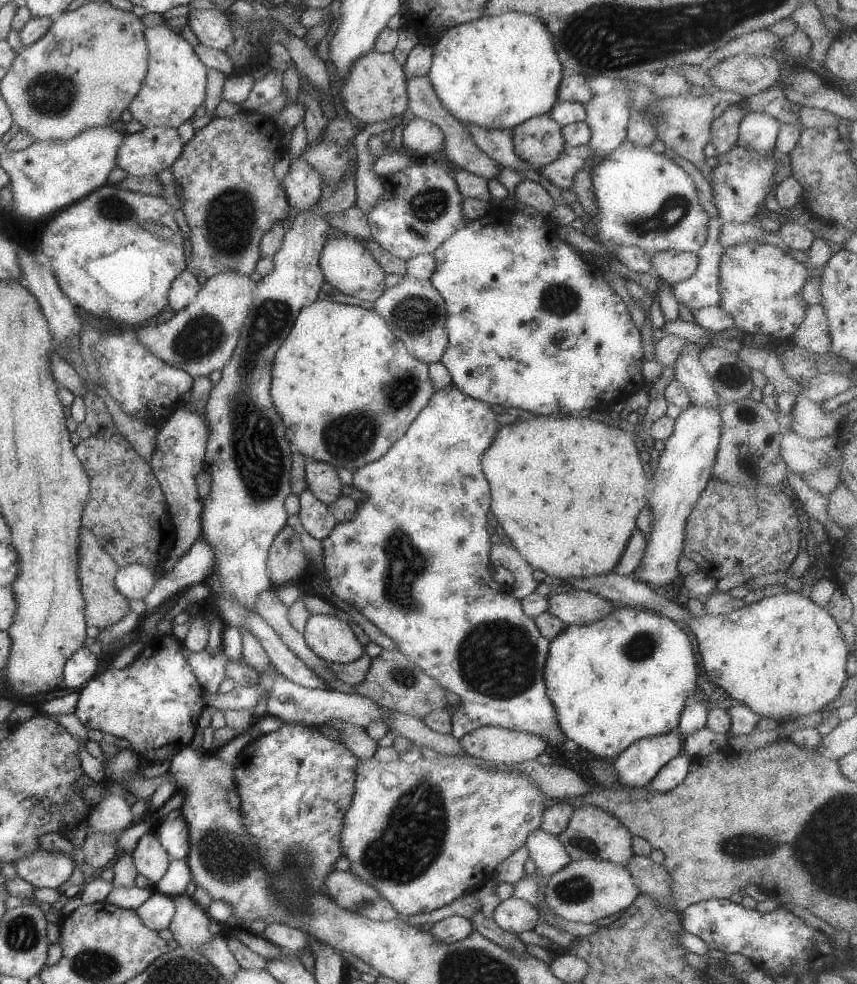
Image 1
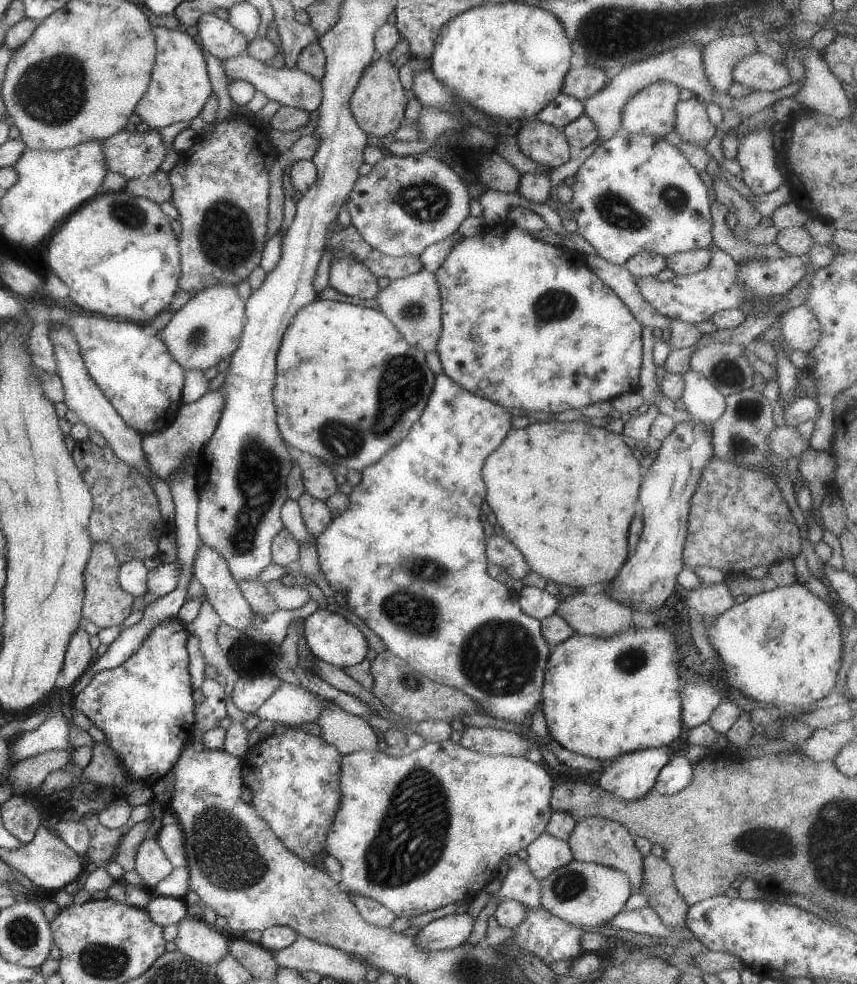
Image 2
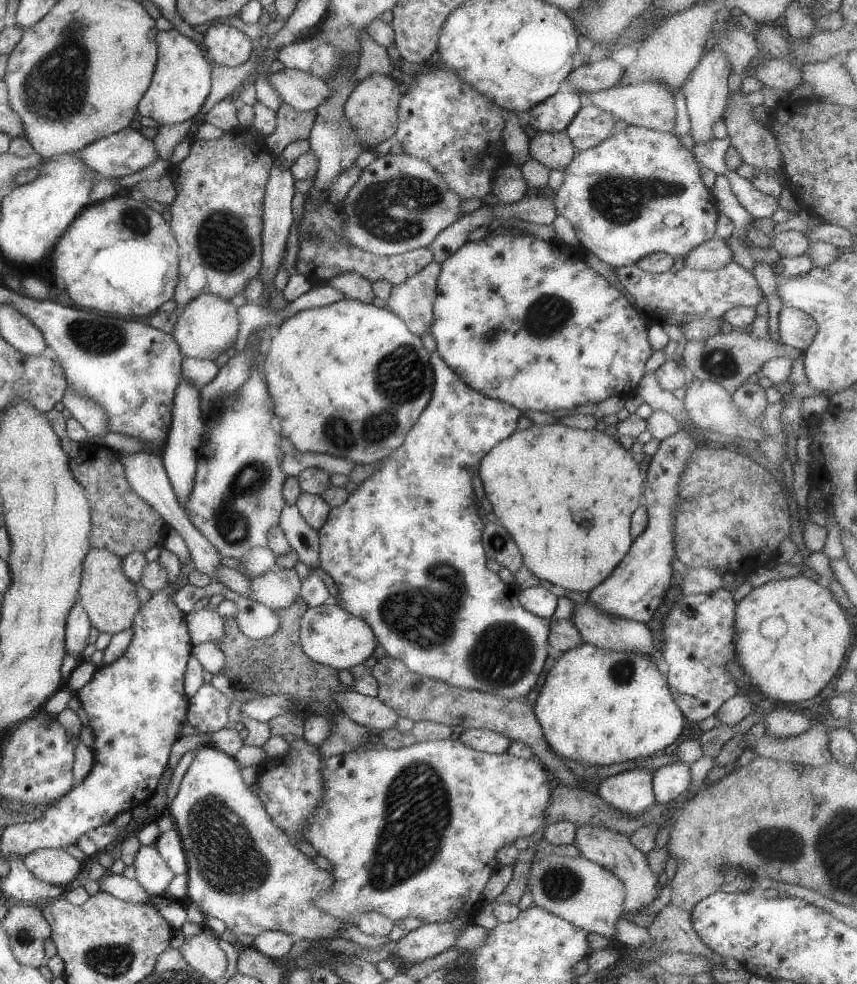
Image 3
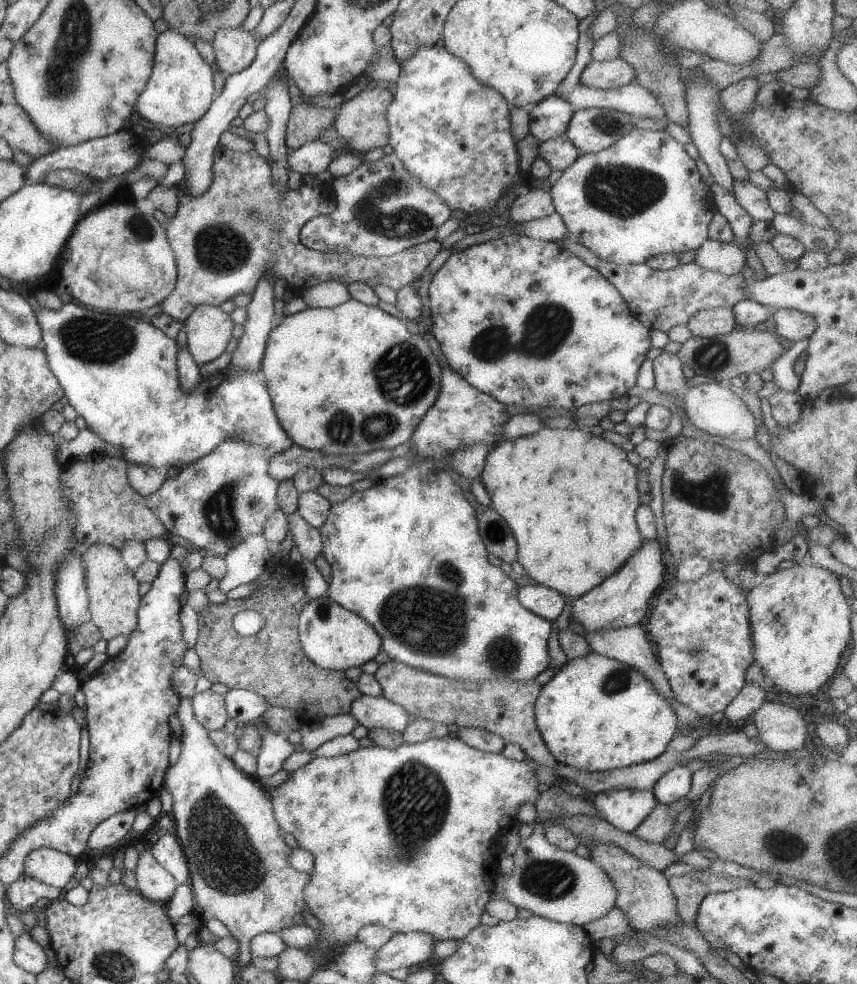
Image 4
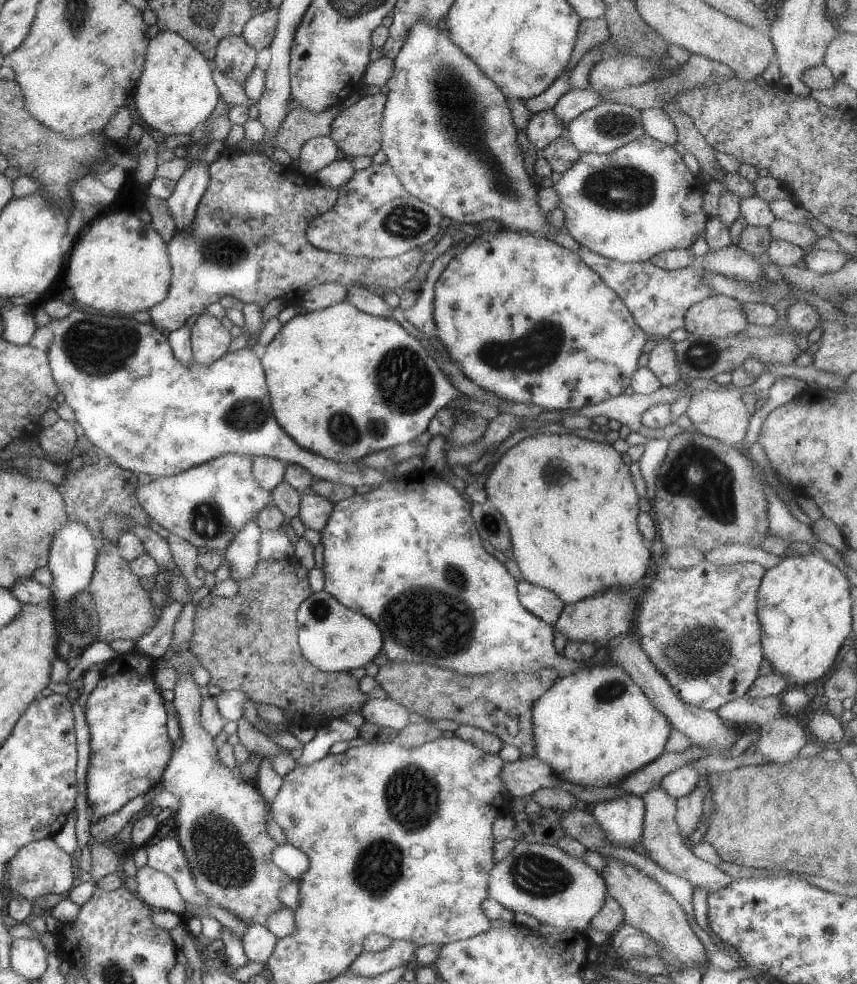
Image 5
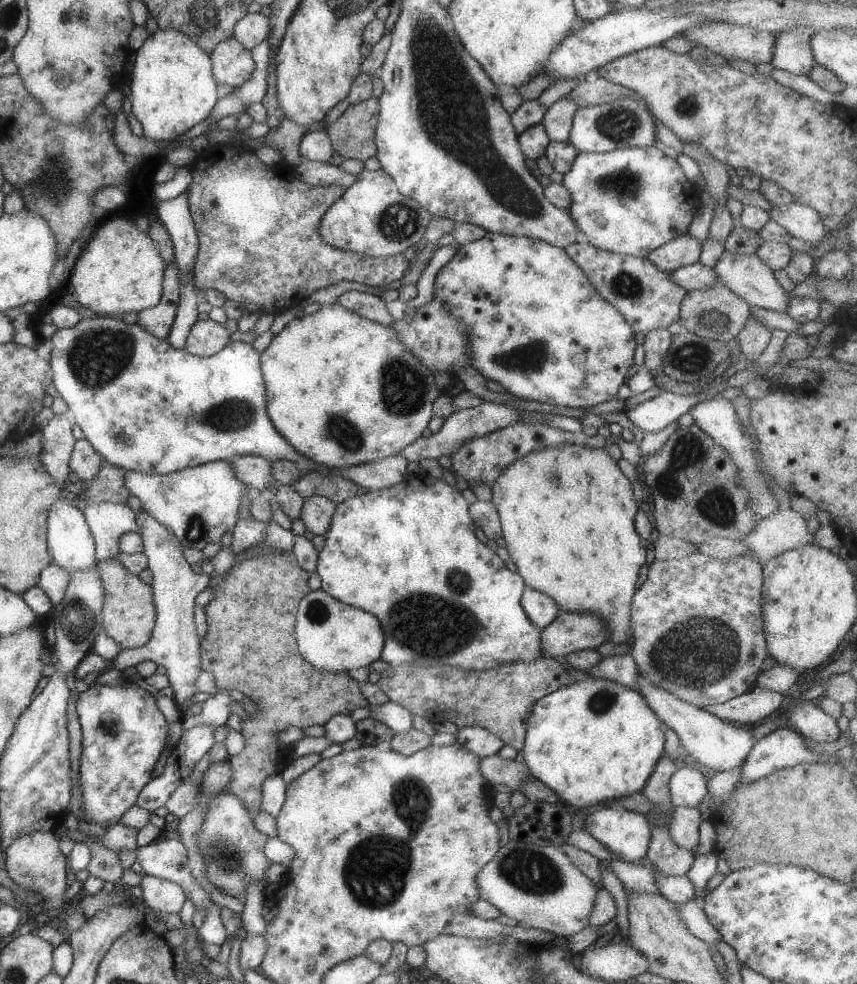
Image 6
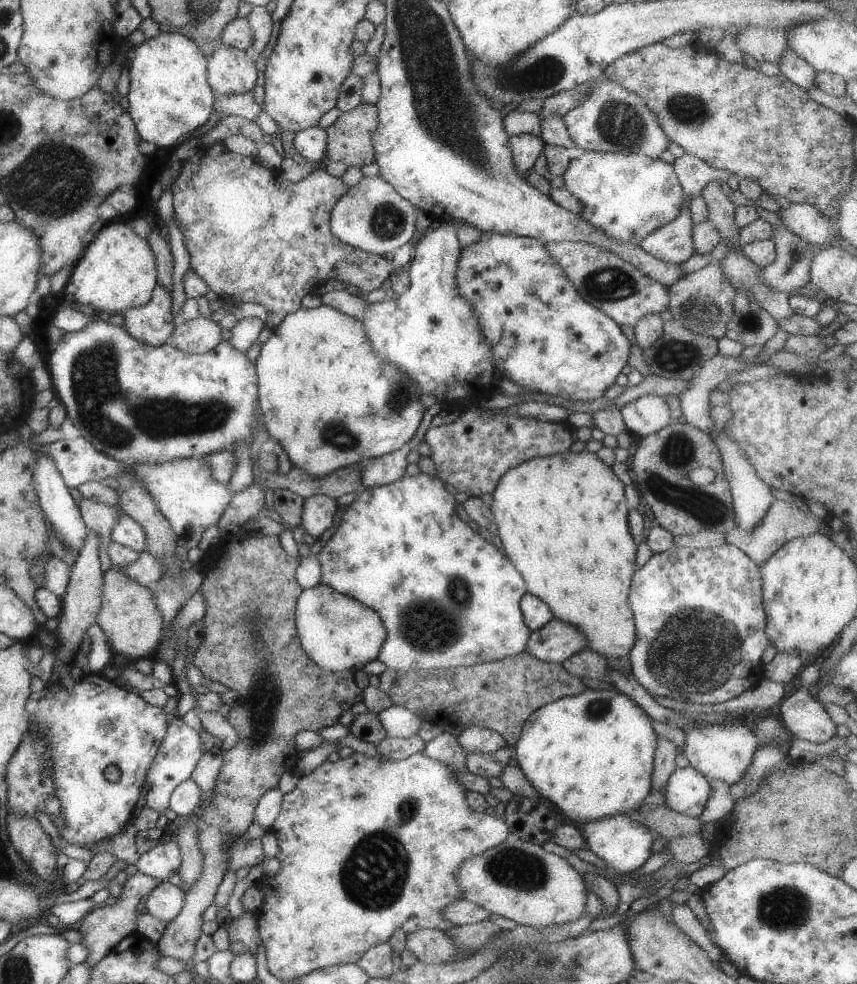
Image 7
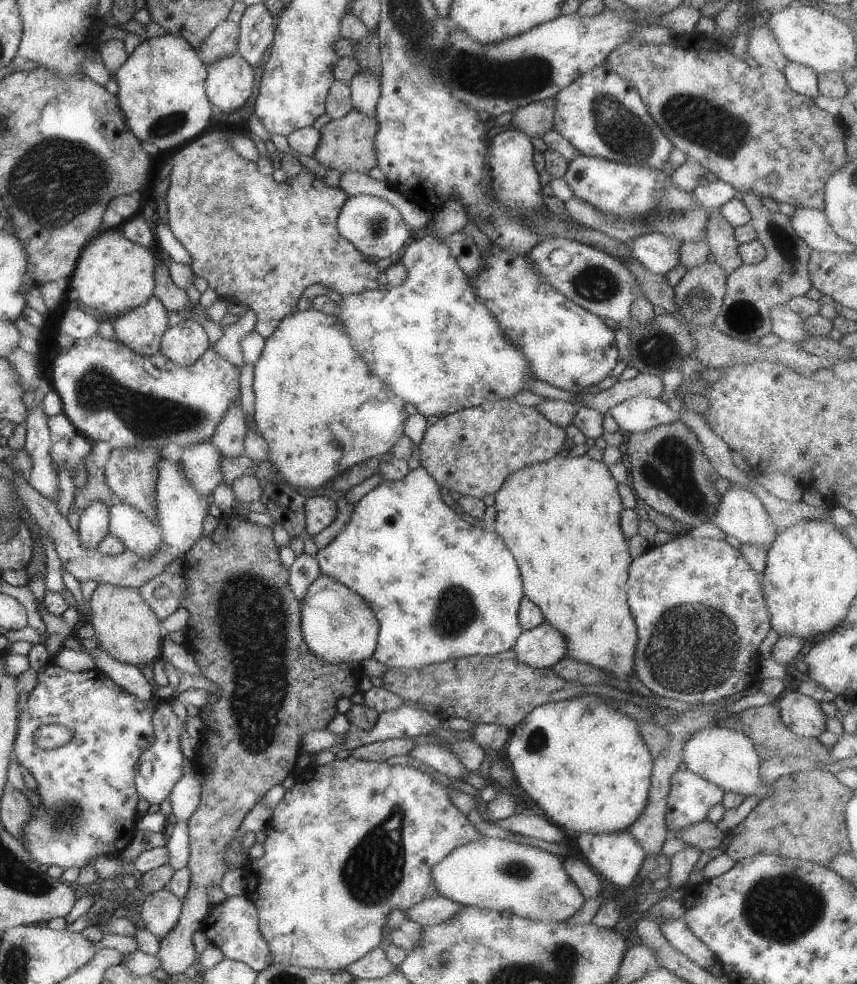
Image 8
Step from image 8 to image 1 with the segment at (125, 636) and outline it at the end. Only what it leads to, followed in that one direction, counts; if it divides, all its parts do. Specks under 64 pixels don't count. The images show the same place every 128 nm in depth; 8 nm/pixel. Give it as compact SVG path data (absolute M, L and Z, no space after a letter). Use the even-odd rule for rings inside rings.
M79 528L80 546L77 546L77 580L79 590L85 601L84 617L86 626L93 626L103 630L107 626L121 620L129 611L129 601L123 598L113 586L113 576L118 566L111 555L108 555L97 542L97 538L87 528Z

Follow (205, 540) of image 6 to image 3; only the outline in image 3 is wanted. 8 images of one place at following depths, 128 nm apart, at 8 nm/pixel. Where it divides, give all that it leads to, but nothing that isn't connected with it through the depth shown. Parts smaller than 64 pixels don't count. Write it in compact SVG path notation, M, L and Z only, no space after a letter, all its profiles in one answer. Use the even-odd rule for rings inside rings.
M279 325L257 327L249 334L247 342L257 338L261 340L259 346L262 349L255 358L251 374L247 374L247 380L236 390L239 392L237 400L208 424L200 440L201 449L196 457L191 494L180 506L191 524L221 557L237 562L253 546L267 546L267 531L278 524L285 505L281 489L286 476L279 468L283 453L277 445L280 434L262 368L266 353L264 349L275 336Z

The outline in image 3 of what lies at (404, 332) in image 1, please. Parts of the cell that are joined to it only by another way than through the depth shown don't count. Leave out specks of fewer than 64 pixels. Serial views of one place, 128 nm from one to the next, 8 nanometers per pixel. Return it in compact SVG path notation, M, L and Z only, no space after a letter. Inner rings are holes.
M432 260L407 280L391 286L384 307L405 322L411 334L423 336L433 322L433 300L440 264Z

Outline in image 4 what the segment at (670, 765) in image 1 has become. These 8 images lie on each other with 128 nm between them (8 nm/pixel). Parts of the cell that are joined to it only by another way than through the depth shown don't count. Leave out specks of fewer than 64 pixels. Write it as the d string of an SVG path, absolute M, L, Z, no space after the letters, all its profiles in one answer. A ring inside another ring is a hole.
M678 765L672 770L665 772L655 782L651 792L657 802L670 805L687 795L687 792L690 790L691 776L692 774L689 772L689 768Z

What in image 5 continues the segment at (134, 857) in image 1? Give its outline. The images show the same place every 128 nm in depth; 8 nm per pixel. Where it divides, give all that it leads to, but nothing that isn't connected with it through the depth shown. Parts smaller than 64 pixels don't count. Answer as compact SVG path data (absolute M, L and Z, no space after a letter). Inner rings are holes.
M146 864L136 870L137 896L154 912L168 911L179 916L186 915L186 904L176 885L163 872L152 870Z

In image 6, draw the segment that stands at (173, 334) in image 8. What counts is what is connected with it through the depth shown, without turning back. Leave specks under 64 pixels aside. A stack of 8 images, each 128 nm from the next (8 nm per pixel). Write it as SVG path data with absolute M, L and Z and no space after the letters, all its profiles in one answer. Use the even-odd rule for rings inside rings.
M197 319L185 338L183 351L199 358L213 356L229 342L229 334L223 325L215 323L211 319Z

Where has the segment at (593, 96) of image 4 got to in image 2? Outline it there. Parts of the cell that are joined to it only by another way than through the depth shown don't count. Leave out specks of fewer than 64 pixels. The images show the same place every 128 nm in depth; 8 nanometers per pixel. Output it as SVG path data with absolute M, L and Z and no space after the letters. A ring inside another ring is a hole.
M657 81L633 94L621 108L622 128L629 134L656 137L673 131L679 90L671 82Z

